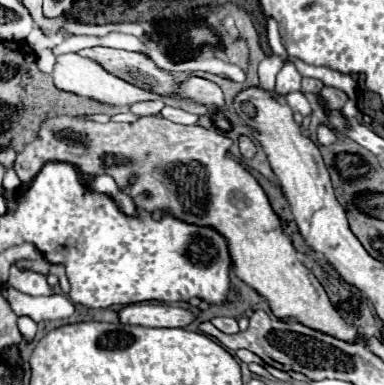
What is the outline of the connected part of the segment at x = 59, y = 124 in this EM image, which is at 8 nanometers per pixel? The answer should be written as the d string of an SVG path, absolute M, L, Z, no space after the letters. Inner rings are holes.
M59 115L59 117L51 117L45 119L39 125L37 137L35 141L29 143L27 151L29 151L29 183L31 179L39 173L39 169L49 163L49 161L65 161L71 165L77 165L77 169L85 175L111 175L117 185L135 199L137 205L155 211L171 211L177 219L183 219L187 223L195 223L195 225L211 225L215 227L223 237L227 237L229 241L229 251L231 251L231 259L233 259L233 273L245 281L247 285L251 285L253 289L257 289L261 295L267 297L271 311L275 313L275 317L279 319L287 319L287 317L295 317L299 323L329 333L337 339L343 341L359 341L357 337L357 329L349 327L339 313L333 309L325 289L321 287L321 283L315 279L315 275L297 259L295 247L291 243L291 239L283 233L281 229L281 221L277 217L277 213L273 211L265 191L261 189L261 185L257 183L257 179L243 169L237 161L231 161L231 157L227 155L231 147L231 139L219 131L219 129L203 129L199 125L177 125L171 123L159 115L155 117L141 117L135 123L95 123L91 119L79 119L79 117L69 117L69 115ZM135 175L137 181L133 185L129 185L129 177ZM143 191L151 191L151 197L145 199Z

